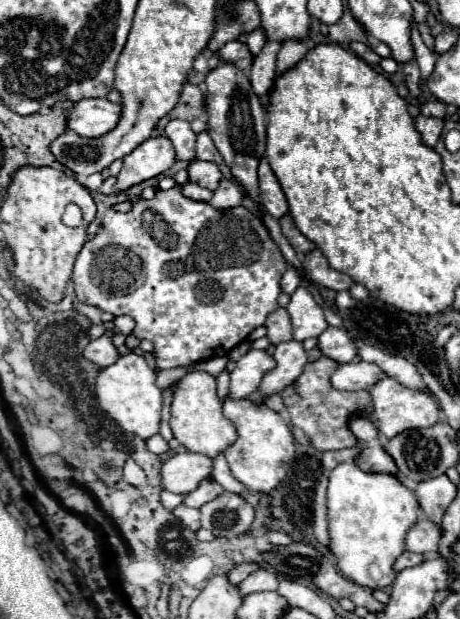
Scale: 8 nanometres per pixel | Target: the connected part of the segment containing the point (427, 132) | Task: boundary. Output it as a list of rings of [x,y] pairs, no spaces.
[[[419,114],[415,118],[415,128],[417,128],[417,132],[421,134],[421,138],[423,138],[423,142],[427,146],[435,146],[435,142],[441,136],[441,130],[443,130],[443,120],[439,120],[439,118],[427,118],[427,116]]]

